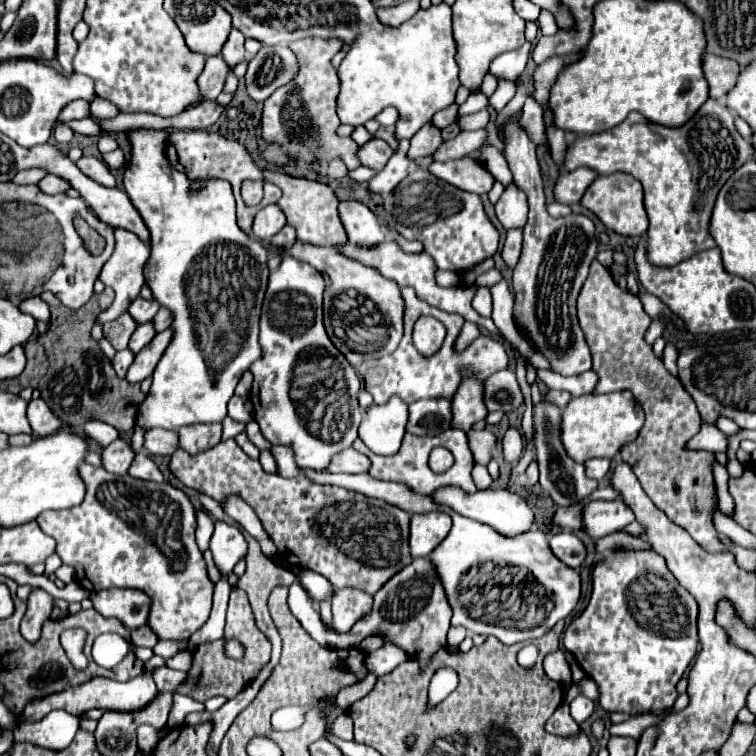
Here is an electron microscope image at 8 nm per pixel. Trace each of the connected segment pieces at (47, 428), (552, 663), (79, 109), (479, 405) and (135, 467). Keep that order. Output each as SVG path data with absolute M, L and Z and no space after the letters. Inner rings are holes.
M41 398L29 402L29 406L27 406L27 420L31 424L33 438L49 436L49 434L57 432L59 426L61 426L59 418L55 418L55 414L51 414L49 406Z
M557 650L557 652L547 654L547 656L543 658L543 670L545 670L545 674L547 674L551 680L555 680L555 682L559 682L559 684L563 684L563 686L572 684L571 669L567 660L565 660L563 650Z
M75 100L75 102L69 102L65 110L61 110L57 122L67 124L67 122L71 122L71 120L83 120L83 118L91 118L93 122L99 122L99 118L95 118L95 116L91 114L89 102L85 102L85 100Z
M465 380L451 398L451 426L469 432L475 422L487 416L483 406L483 382Z
M139 452L139 454L135 456L135 460L133 460L131 468L129 468L129 474L131 474L133 478L143 478L143 480L163 482L163 474L161 474L161 470L159 470L159 468L155 466L155 462L153 462L147 454L143 454L143 452Z

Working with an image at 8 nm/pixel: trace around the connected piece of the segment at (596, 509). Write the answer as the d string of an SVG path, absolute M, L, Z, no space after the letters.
M593 500L583 508L583 532L591 538L603 538L633 522L633 512L621 500Z

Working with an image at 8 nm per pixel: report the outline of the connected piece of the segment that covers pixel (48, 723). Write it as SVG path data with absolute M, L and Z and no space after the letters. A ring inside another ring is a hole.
M53 710L37 722L23 722L13 730L15 742L29 740L43 748L63 750L71 744L75 730L79 728L79 716L67 714L65 710Z

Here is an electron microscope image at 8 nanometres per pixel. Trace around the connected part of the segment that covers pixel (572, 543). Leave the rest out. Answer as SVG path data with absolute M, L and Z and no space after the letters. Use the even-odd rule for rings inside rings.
M559 532L549 540L551 552L569 568L579 568L585 560L585 546L571 532Z

